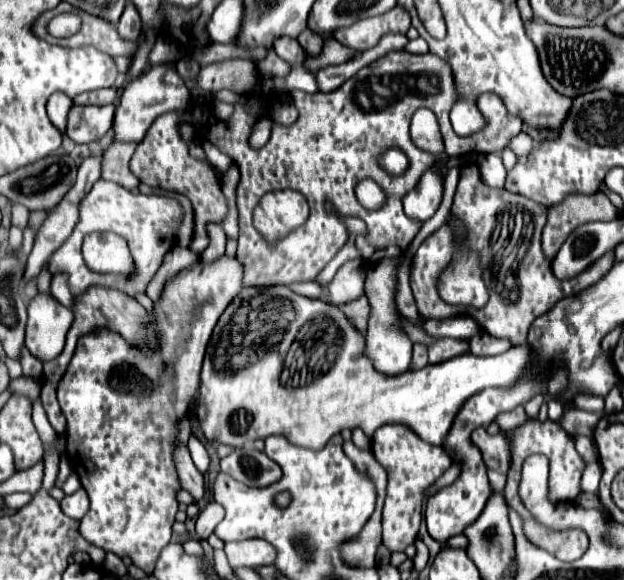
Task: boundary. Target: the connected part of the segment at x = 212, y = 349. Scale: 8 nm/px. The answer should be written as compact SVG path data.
M245 286L235 298L233 302L225 308L225 312L221 314L213 336L209 340L207 346L207 354L205 354L205 362L203 362L203 370L201 370L201 388L197 394L197 418L199 418L199 426L203 430L203 434L207 438L215 438L221 444L229 444L233 448L241 448L247 440L257 440L257 438L267 438L267 436L287 436L287 440L291 444L303 446L303 448L311 448L311 450L321 450L331 436L339 434L341 430L349 428L361 428L369 438L373 436L373 432L379 426L385 424L403 424L407 428L411 428L421 440L429 442L429 444L437 444L441 446L445 434L449 432L449 426L453 424L453 418L457 414L457 410L463 406L463 402L467 398L471 398L473 394L485 390L485 388L509 388L511 382L517 382L517 378L531 366L531 352L529 346L515 346L509 348L507 352L499 354L499 356L473 356L473 354L463 354L459 358L452 358L441 364L428 364L421 370L411 370L411 372L403 372L403 374L383 374L379 370L375 370L373 360L365 354L365 334L359 332L351 320L341 312L339 306L333 306L325 300L317 300L317 298L307 298L301 296L297 292L293 292L289 286L267 286L267 288L257 288L257 286Z

